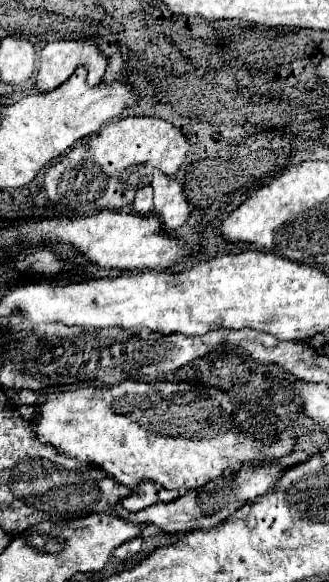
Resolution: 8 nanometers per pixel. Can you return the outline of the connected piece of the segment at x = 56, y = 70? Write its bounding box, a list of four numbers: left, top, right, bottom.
[37,40,107,92]

